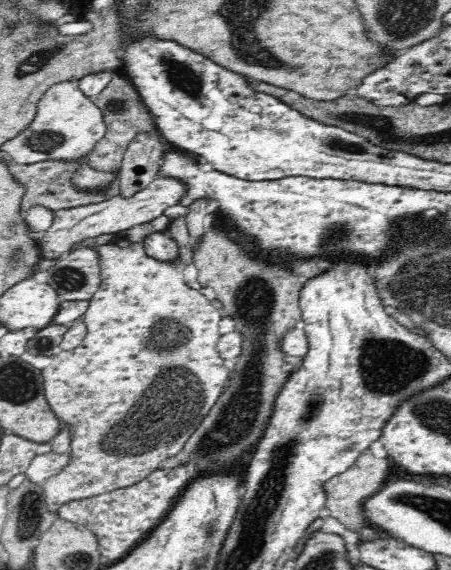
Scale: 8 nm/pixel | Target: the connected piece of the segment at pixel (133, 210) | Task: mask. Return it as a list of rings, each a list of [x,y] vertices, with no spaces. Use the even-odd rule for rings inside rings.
[[[158,176],[147,188],[140,190],[131,198],[123,199],[123,196],[117,195],[110,199],[88,204],[87,206],[78,206],[63,210],[54,210],[54,219],[52,225],[40,235],[40,250],[42,257],[46,261],[52,262],[58,260],[63,254],[71,251],[71,246],[77,242],[83,242],[88,238],[97,238],[101,234],[120,233],[129,230],[138,224],[145,224],[155,220],[158,216],[164,214],[169,206],[180,204],[180,200],[186,195],[188,186],[186,182],[170,176]]]

